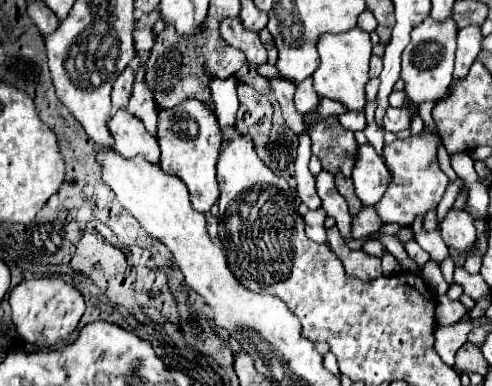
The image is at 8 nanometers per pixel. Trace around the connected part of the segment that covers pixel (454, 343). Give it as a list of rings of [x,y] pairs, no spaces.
[[[459,322],[451,328],[439,326],[435,332],[435,350],[447,366],[455,366],[455,352],[467,342],[465,336],[471,330],[471,322]]]

